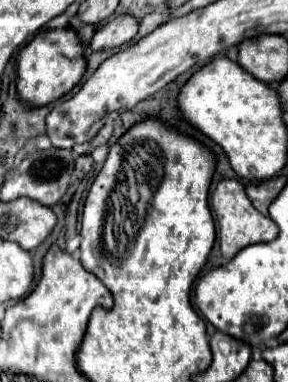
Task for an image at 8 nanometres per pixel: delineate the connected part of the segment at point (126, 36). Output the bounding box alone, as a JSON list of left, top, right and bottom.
[89,16,137,52]

